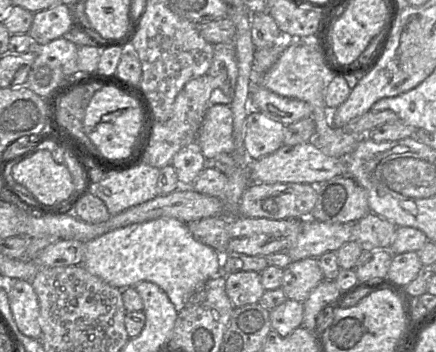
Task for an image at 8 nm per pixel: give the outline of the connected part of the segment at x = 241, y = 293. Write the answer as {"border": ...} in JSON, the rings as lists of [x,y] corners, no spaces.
{"border":[[[237,272],[226,275],[226,292],[234,308],[260,302],[266,291],[260,274]]]}

